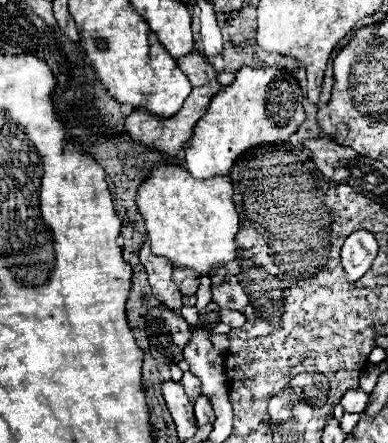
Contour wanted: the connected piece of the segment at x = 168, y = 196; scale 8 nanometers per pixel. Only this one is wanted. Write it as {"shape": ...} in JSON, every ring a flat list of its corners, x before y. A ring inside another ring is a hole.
{"shape":[[161,162,141,184,137,206,145,218,151,250,167,258,175,268,203,276,237,258,235,236,239,232,239,216,233,204,229,176,203,182,175,164]]}

